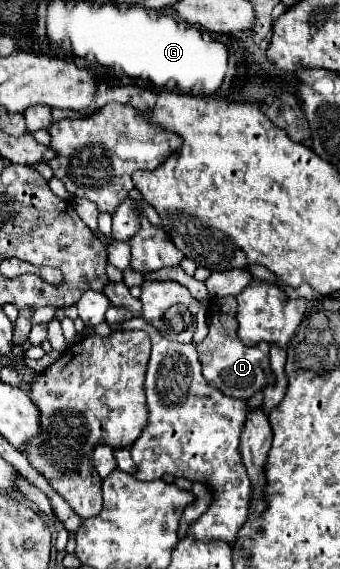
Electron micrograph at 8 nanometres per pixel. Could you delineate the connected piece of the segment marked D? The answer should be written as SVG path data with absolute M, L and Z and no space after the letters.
M212 298L212 316L210 316L210 332L208 336L196 344L198 358L202 362L202 376L212 386L224 392L226 396L248 400L252 394L268 384L274 384L274 372L270 370L268 348L270 344L260 342L254 346L244 344L238 338L238 322L236 322L236 298Z

